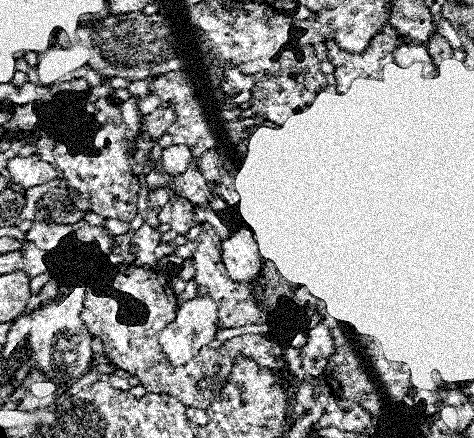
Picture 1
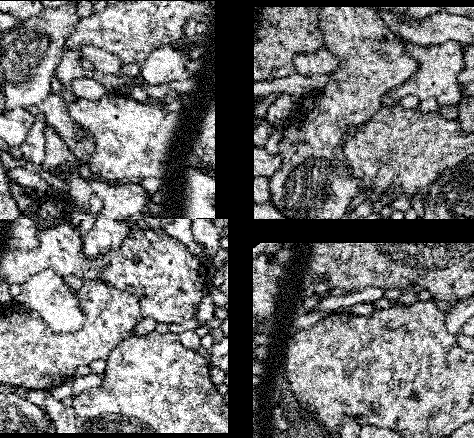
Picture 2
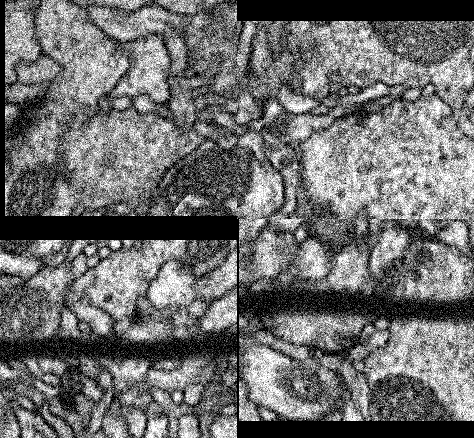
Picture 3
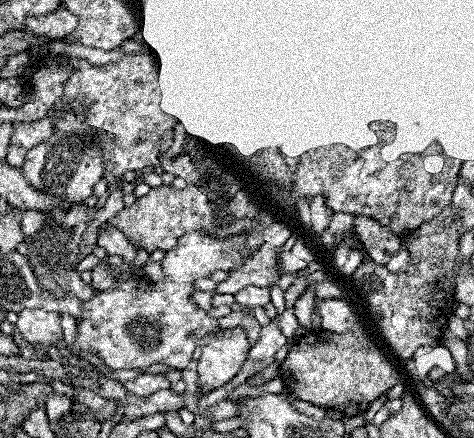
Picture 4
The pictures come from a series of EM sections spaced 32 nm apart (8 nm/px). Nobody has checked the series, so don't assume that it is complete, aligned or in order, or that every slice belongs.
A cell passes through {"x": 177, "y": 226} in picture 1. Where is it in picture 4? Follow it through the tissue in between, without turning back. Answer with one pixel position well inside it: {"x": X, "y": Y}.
{"x": 256, "y": 297}

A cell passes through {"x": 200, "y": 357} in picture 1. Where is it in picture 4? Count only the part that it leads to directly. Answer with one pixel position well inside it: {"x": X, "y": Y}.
{"x": 342, "y": 371}

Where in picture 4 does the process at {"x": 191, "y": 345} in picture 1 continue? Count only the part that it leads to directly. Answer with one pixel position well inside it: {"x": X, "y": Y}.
{"x": 336, "y": 319}

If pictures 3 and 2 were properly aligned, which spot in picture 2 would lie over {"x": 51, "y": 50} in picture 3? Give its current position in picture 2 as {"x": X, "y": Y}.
{"x": 332, "y": 47}

